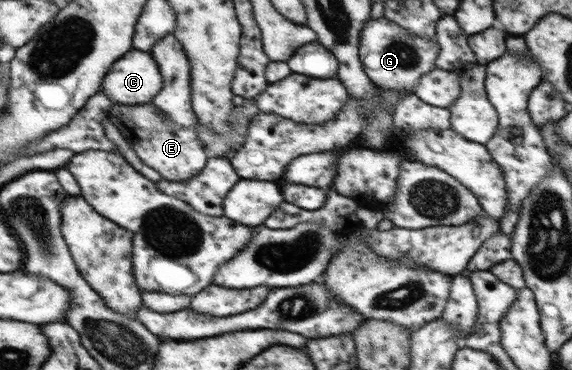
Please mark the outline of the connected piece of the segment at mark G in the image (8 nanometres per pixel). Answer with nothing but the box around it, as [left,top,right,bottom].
[359,16,439,93]

